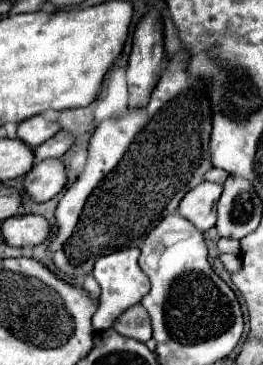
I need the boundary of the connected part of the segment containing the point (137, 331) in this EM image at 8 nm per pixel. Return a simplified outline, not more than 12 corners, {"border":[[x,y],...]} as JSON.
{"border":[[141,303],[123,311],[113,327],[137,341],[151,339]]}

